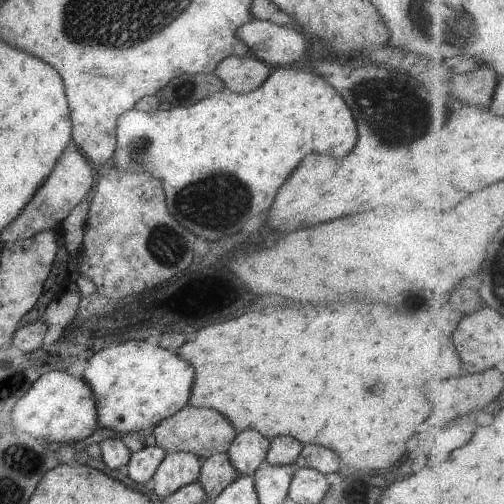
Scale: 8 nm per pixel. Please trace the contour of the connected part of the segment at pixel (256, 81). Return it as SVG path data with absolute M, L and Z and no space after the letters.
M248 54L223 58L211 74L219 78L227 90L244 94L258 88L269 77L270 72L271 66Z

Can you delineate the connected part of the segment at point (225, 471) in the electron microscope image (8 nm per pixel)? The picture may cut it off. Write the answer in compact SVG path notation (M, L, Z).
M216 453L202 459L198 484L202 487L206 499L212 502L221 490L230 486L238 476L228 460L228 455Z

